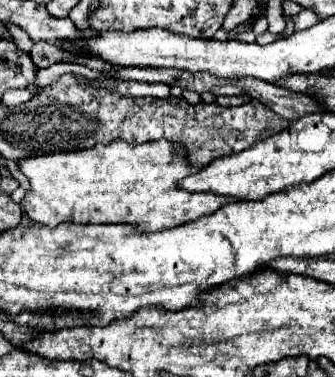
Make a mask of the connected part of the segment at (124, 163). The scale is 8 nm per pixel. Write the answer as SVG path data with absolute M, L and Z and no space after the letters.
M114 140L112 144L100 144L88 150L24 158L24 162L18 162L18 168L30 182L30 190L20 206L32 222L50 228L60 222L130 224L142 232L158 232L212 214L220 206L234 202L224 196L192 194L176 188L178 180L200 168L190 168L184 162L184 150L166 140L144 144Z

